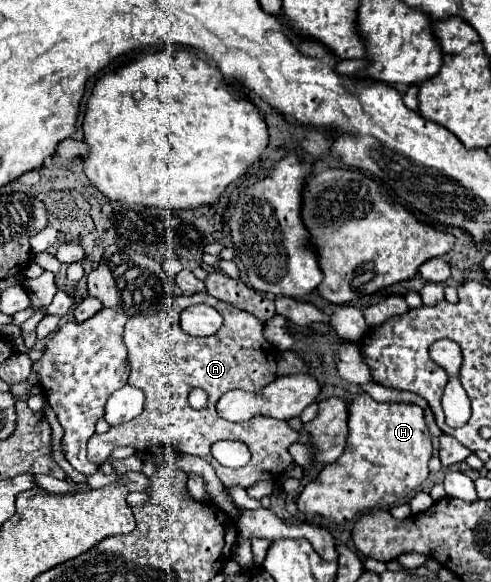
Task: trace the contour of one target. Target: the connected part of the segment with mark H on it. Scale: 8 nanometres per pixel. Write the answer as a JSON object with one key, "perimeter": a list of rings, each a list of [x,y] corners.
{"perimeter":[[[359,393],[349,405],[347,405],[347,427],[349,437],[345,451],[341,457],[325,465],[323,471],[317,475],[315,481],[311,481],[303,493],[297,499],[297,509],[305,515],[323,515],[335,523],[345,523],[353,519],[359,513],[371,511],[371,509],[387,509],[395,505],[399,499],[407,497],[409,491],[421,485],[419,479],[427,479],[429,469],[427,463],[431,459],[431,435],[425,423],[425,413],[419,405],[411,403],[379,403],[367,393]]]}

